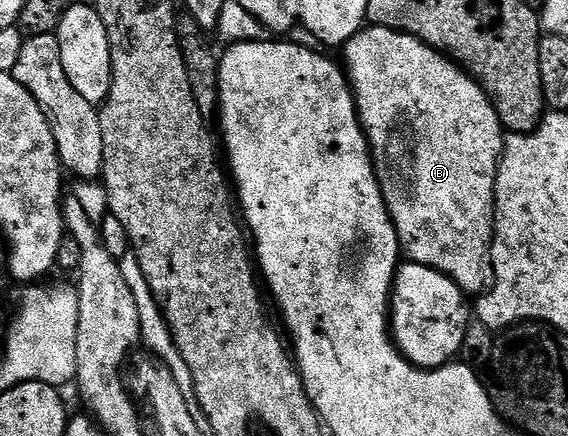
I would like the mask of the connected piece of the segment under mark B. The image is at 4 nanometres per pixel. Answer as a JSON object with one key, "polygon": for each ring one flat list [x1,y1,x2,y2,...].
{"polygon":[[366,26,344,44,343,52,345,52,343,67,349,77,349,87,353,90,353,100,357,104,357,116,361,120,361,129,365,132,365,139,369,142,369,151,373,157,373,169,377,175,389,216,397,231,404,259,442,272,444,276,455,281,461,287,461,291,466,294,488,292,493,282,493,263,489,257,489,251,493,245,495,178,497,177,497,164,501,160,501,151,505,148,501,119,495,106,489,101,489,95,481,89,481,85,464,68,458,66,449,57,436,52,422,40,407,35,406,32]]}

